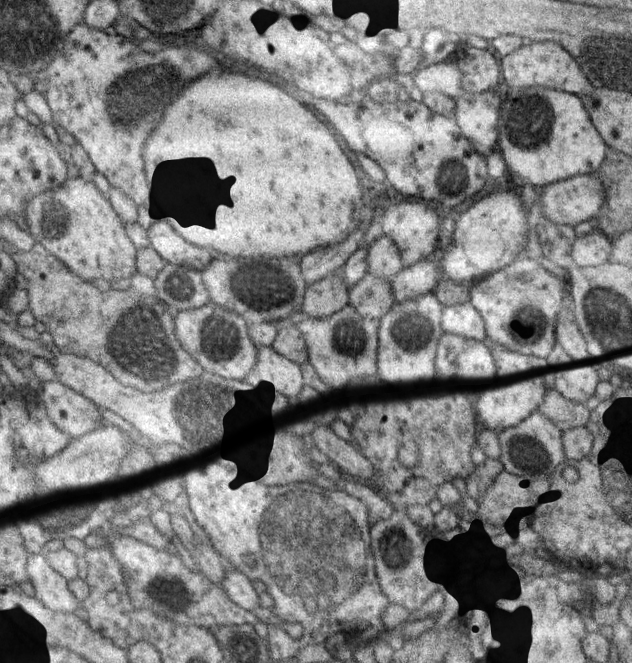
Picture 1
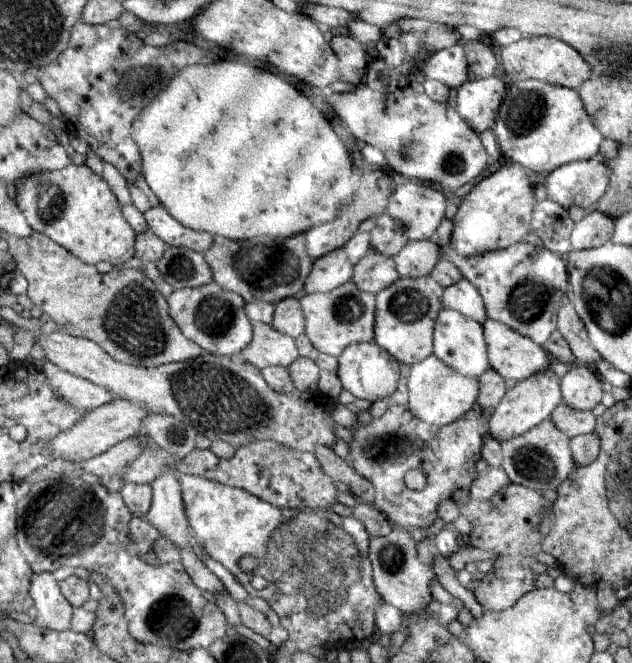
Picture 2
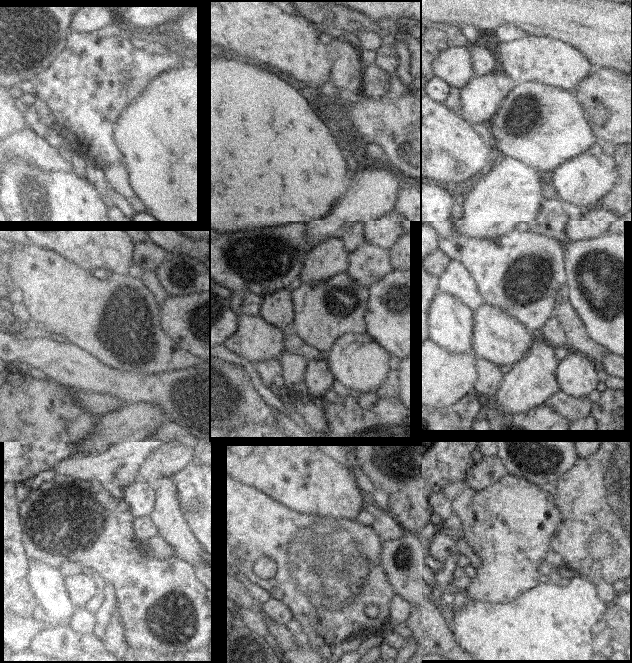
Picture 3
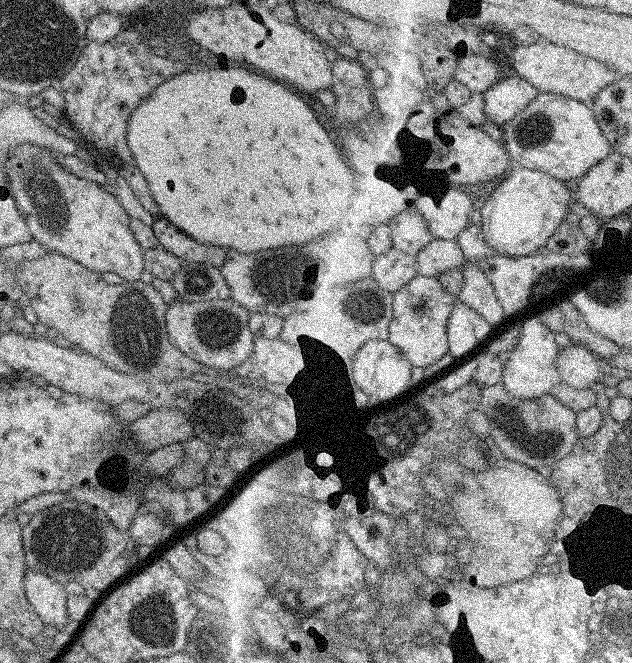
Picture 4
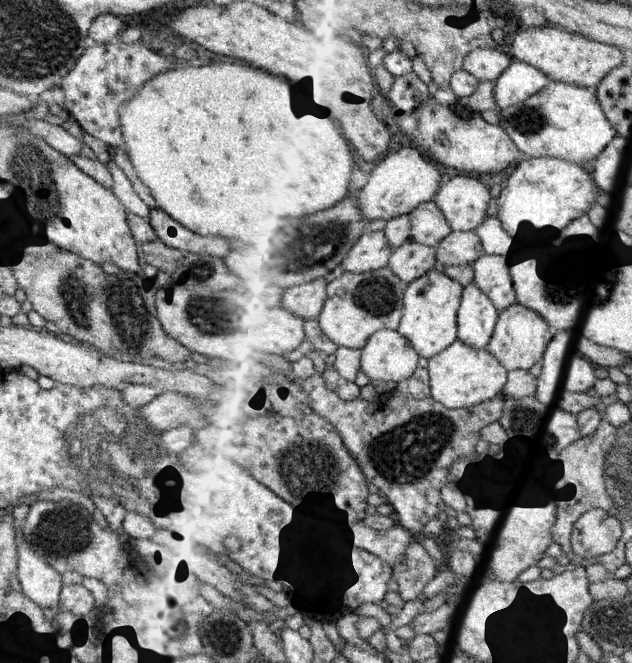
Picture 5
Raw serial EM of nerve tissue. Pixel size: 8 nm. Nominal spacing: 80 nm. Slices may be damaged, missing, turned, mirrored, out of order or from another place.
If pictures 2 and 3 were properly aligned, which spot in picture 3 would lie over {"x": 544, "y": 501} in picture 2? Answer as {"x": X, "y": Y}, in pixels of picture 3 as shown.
{"x": 541, "y": 497}

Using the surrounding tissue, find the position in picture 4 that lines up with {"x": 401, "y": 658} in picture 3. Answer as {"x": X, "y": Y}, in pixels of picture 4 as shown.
{"x": 379, "y": 638}

